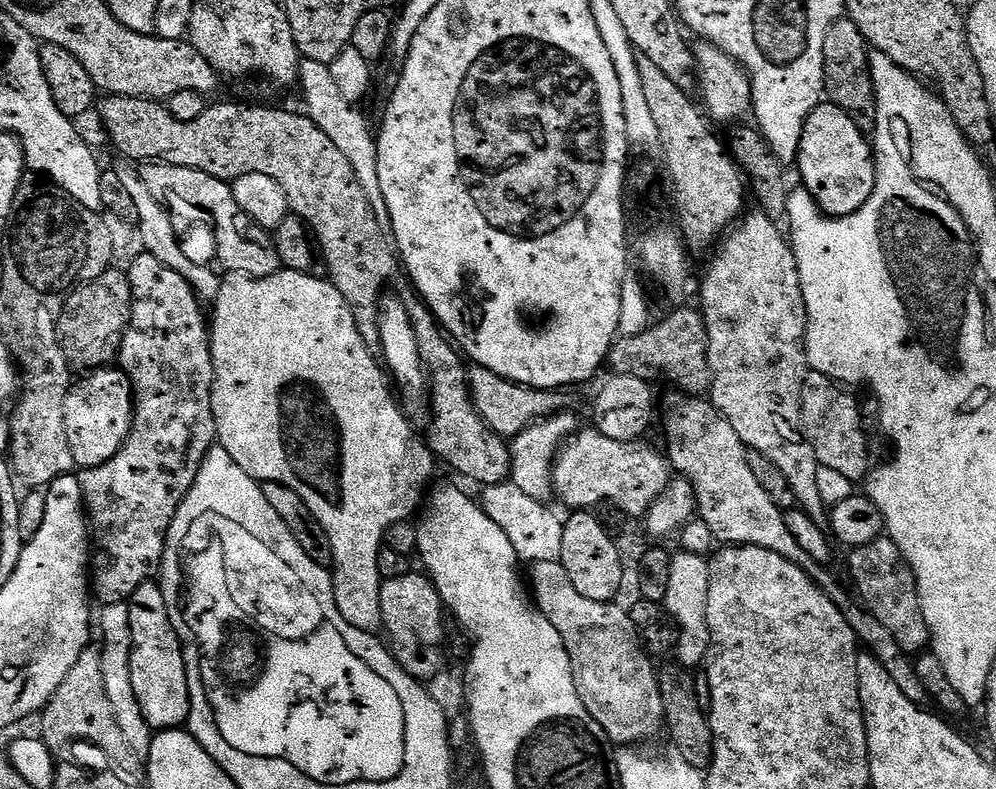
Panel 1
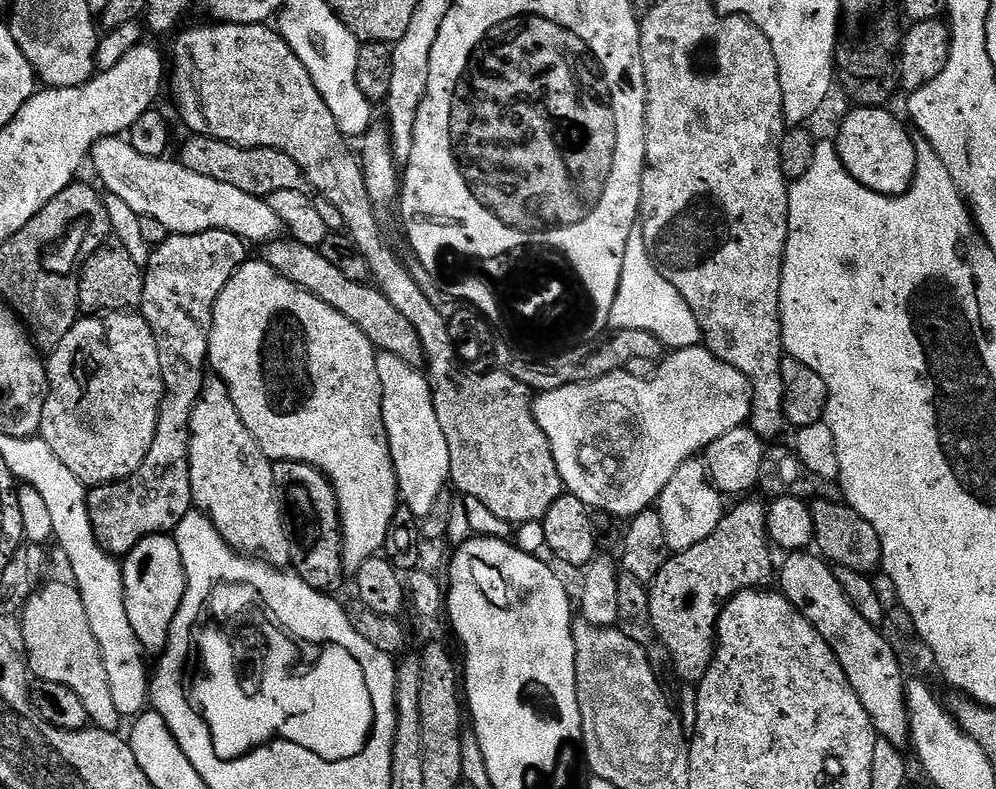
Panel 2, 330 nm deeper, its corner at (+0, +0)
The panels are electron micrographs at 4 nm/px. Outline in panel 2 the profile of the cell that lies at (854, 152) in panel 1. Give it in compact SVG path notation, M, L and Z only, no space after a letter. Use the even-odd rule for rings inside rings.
M884 106L853 107L853 112L840 124L840 137L834 141L836 153L844 171L872 192L885 198L900 196L908 191L916 173L916 140L903 128Z

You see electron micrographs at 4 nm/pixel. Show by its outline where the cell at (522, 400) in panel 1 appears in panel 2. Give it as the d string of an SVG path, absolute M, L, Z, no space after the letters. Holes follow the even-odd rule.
M277 238L269 240L262 248L262 259L269 264L282 278L294 282L307 292L313 292L326 306L334 306L338 314L350 318L366 338L377 350L394 354L394 358L402 358L411 368L423 369L424 351L422 342L418 338L418 330L410 326L410 322L399 310L394 310L390 298L386 298L380 289L371 283L350 282L346 274L341 274L337 268L326 258L322 258L319 248L304 246L302 242L291 238Z

